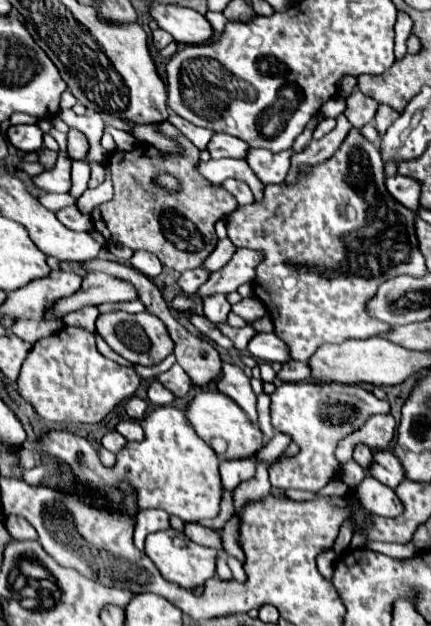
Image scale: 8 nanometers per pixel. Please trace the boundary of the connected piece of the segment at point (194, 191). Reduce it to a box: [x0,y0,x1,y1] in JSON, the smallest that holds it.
[91,138,239,272]

